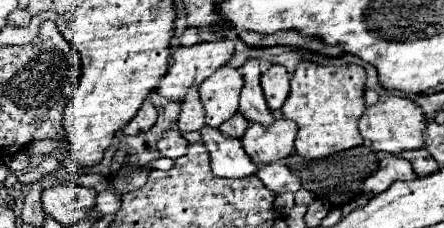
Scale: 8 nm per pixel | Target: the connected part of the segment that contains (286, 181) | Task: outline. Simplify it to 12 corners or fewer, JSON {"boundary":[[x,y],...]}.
{"boundary":[[283,162],[259,166],[257,176],[275,194],[297,192],[299,180]]}

